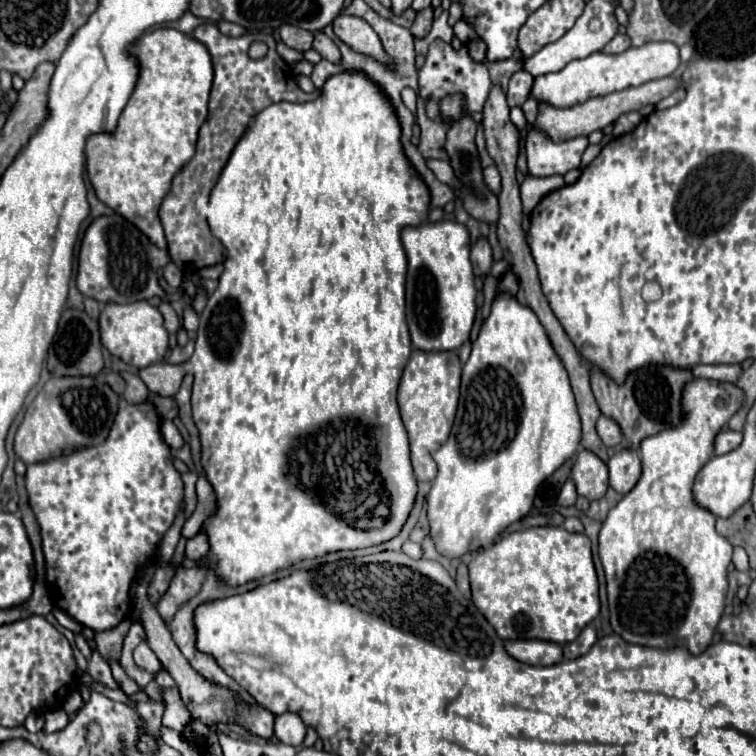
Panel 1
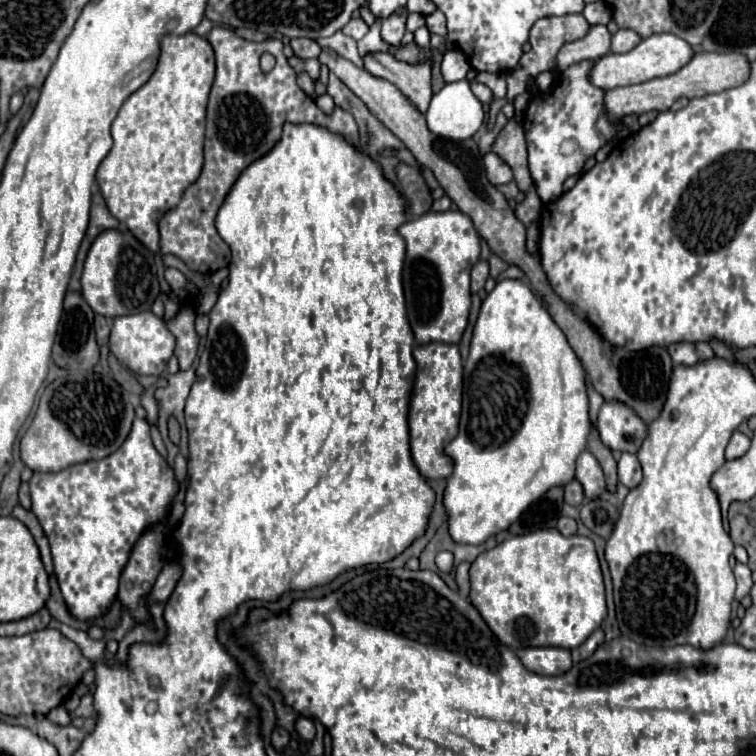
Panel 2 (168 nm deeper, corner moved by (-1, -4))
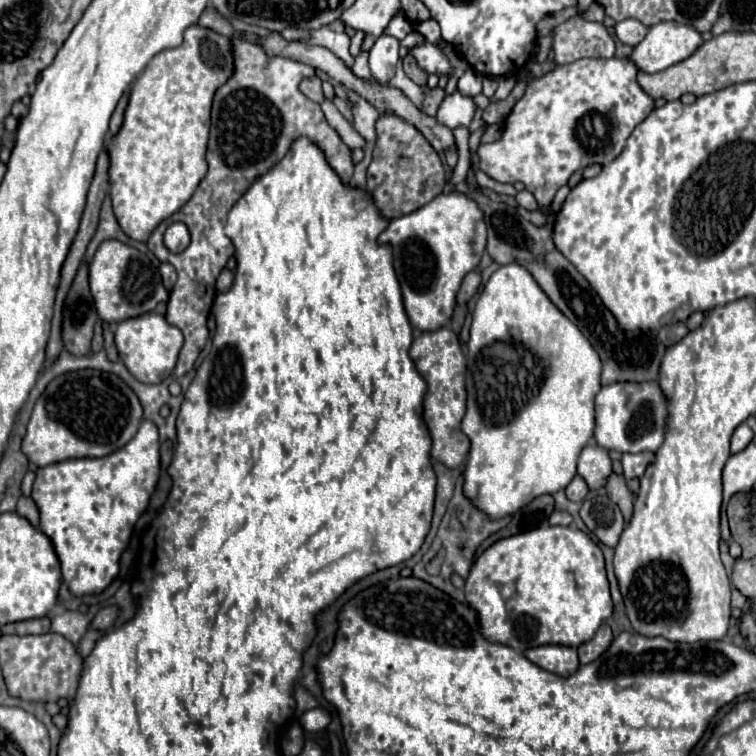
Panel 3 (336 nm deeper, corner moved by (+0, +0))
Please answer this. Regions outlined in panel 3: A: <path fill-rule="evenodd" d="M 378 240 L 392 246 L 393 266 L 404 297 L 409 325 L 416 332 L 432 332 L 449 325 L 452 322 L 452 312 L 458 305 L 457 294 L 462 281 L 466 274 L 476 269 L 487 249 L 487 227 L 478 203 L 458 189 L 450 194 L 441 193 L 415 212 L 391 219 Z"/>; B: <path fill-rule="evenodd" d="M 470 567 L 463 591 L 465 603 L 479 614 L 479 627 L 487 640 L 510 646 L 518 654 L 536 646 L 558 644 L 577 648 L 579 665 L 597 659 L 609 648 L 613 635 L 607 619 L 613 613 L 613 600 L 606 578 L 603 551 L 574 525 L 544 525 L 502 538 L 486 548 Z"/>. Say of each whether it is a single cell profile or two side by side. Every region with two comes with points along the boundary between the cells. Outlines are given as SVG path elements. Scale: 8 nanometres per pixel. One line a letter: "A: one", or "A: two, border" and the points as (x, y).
A: one
B: two, border (605, 622), (597, 628), (591, 638), (583, 641), (576, 647)

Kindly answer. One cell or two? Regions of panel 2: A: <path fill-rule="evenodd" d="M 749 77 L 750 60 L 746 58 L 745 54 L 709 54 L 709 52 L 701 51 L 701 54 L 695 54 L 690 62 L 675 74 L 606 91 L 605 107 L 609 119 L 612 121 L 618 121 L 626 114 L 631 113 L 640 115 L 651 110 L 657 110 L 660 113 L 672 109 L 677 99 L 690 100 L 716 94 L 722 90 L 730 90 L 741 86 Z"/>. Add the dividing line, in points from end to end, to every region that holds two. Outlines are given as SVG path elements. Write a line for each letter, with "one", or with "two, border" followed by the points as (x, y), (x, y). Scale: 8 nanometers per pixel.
A: one

